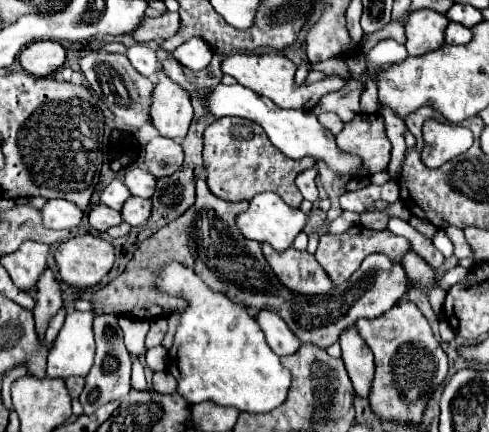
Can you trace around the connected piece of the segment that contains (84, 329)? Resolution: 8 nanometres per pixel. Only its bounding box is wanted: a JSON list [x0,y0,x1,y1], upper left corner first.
[47,311,95,377]

